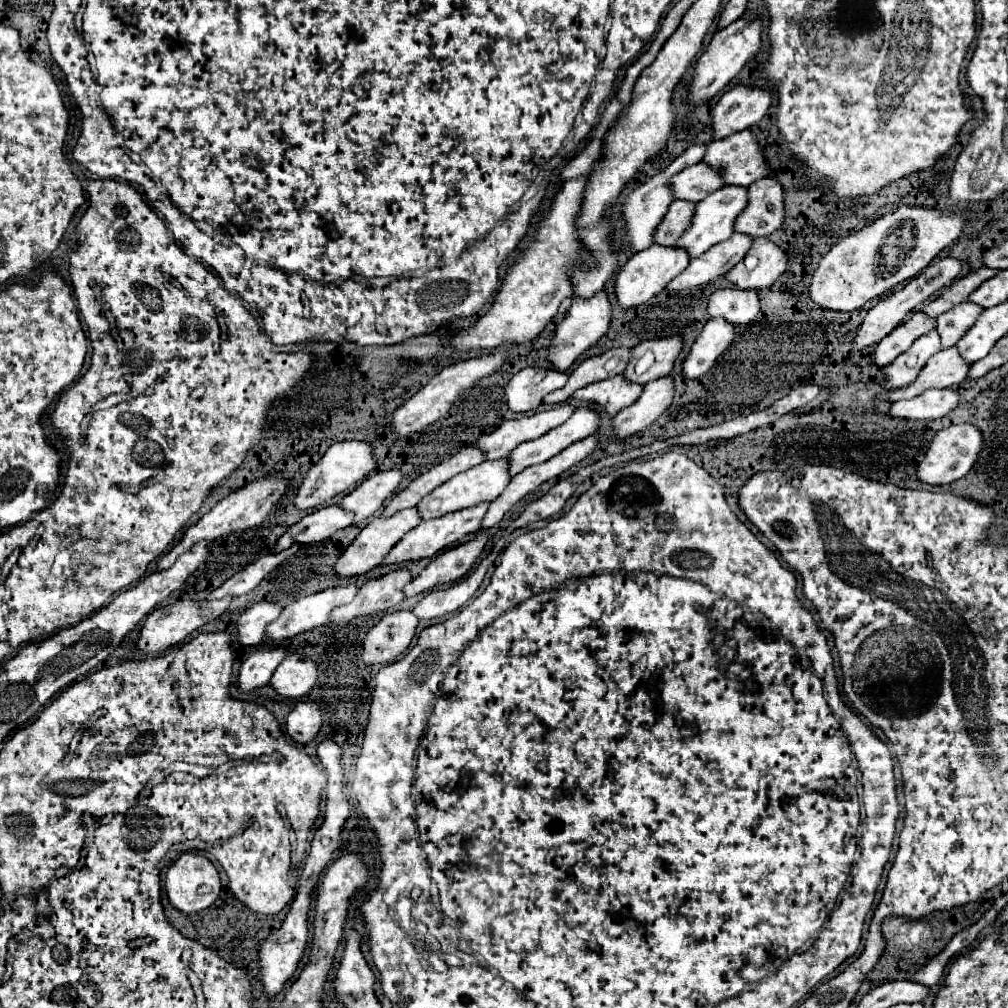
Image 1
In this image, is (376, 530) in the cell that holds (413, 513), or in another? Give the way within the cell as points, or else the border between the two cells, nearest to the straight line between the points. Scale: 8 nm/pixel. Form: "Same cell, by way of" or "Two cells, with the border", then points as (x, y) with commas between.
Same cell, by way of (395, 523)

